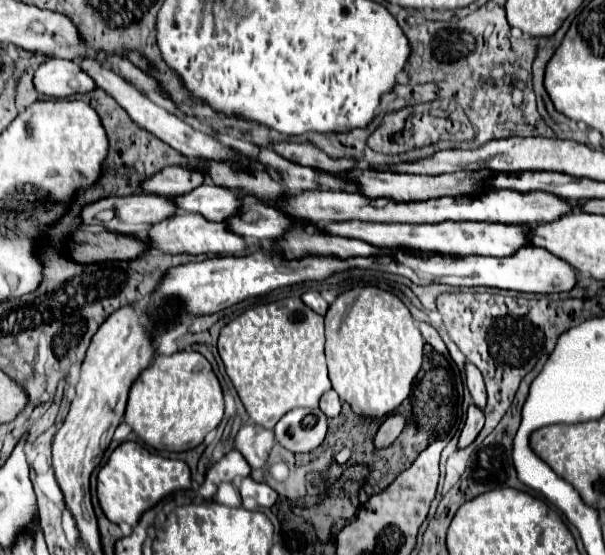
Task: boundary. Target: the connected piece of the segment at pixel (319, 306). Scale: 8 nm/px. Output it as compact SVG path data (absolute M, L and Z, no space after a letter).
M307 291L307 293L303 293L301 295L301 299L303 299L303 303L307 305L307 307L311 307L315 313L319 313L319 315L325 315L325 311L327 311L327 307L329 307L329 303L317 293L317 291Z

